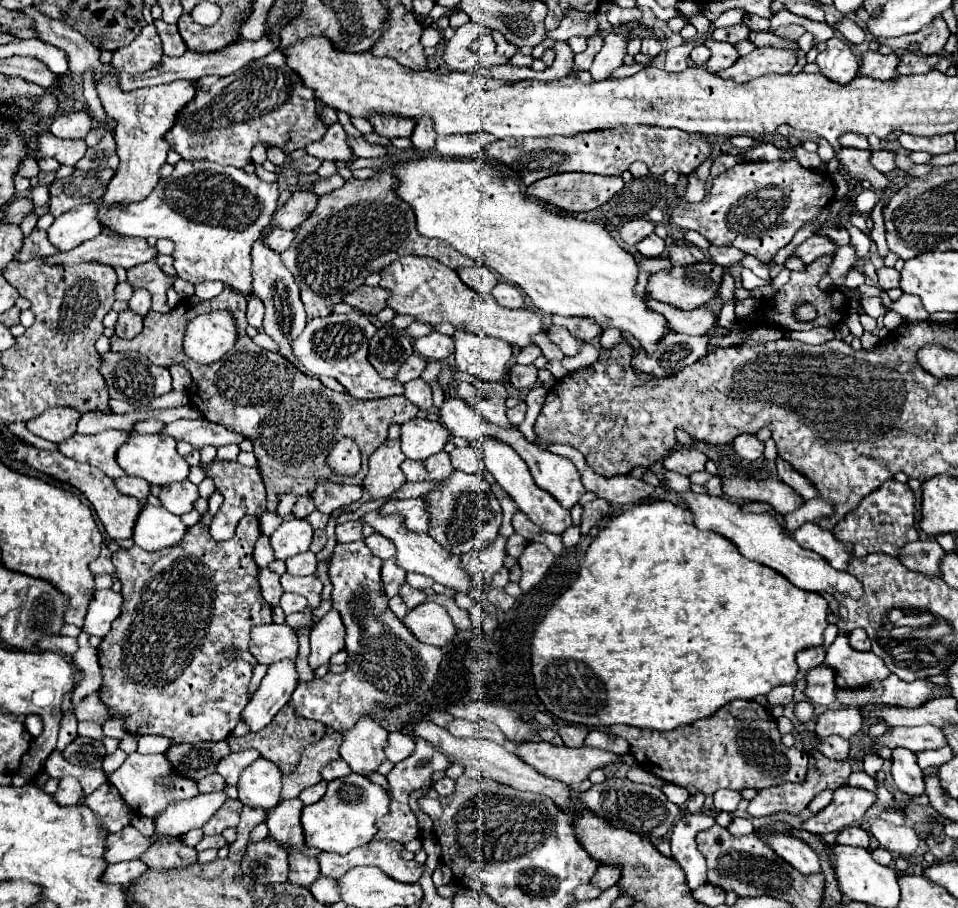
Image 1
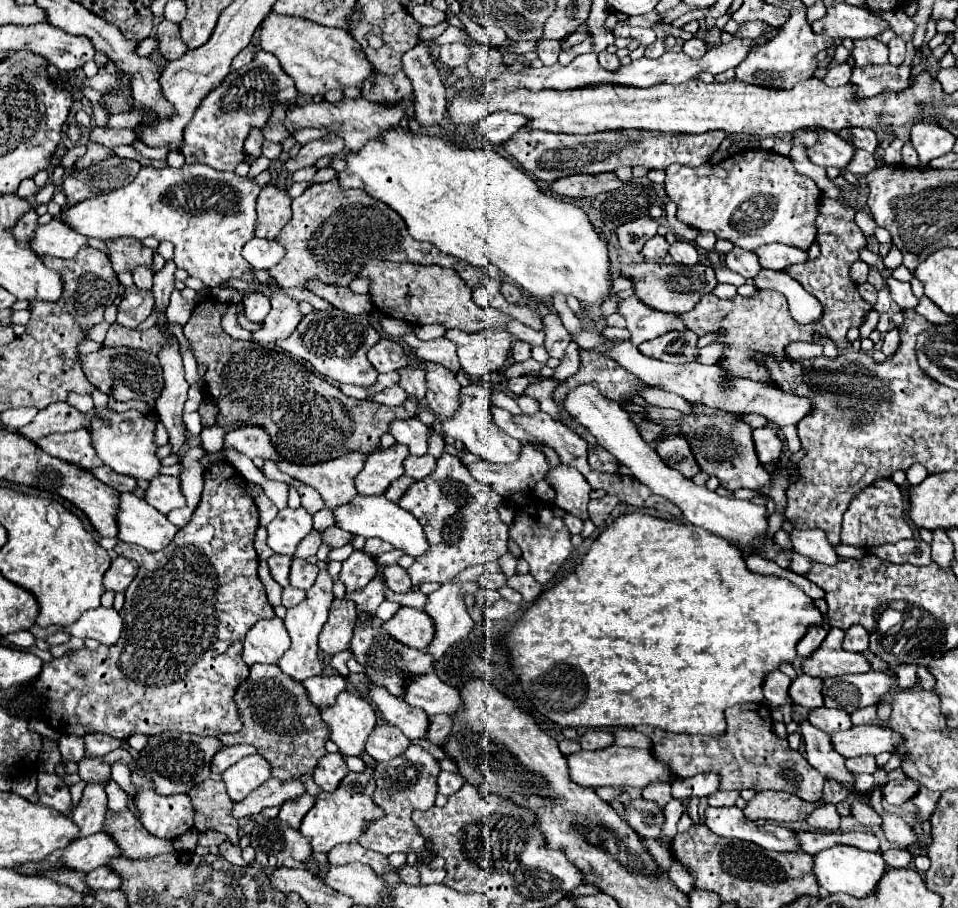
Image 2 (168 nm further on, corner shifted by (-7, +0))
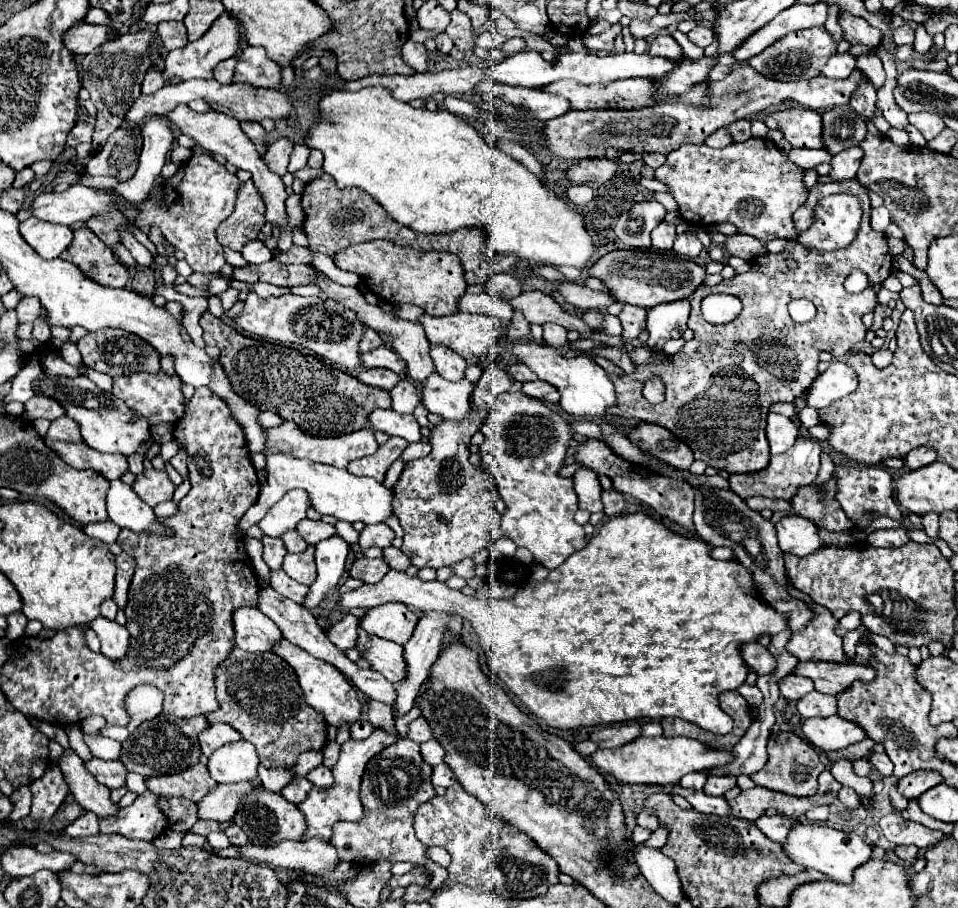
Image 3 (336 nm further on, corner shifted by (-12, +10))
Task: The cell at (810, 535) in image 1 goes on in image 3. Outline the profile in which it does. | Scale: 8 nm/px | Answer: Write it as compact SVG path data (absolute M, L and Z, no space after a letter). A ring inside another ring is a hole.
M786 515L774 527L778 537L778 547L784 553L804 557L824 545L824 541L818 537L816 525L804 517Z

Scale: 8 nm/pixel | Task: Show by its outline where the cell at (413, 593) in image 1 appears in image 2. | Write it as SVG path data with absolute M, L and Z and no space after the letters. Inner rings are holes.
M401 565L387 567L385 575L387 575L387 585L389 585L391 591L395 591L395 593L409 593L411 591L413 583L411 583L407 571Z

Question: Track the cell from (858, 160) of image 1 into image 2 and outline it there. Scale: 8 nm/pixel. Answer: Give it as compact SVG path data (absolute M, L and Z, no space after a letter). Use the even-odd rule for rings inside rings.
M819 129L819 141L807 149L807 155L819 167L845 169L847 163L851 163L855 151L857 149L851 147L851 143L847 143L837 133Z

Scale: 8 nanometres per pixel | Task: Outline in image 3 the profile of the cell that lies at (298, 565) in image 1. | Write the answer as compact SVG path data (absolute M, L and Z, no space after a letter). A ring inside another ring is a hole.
M304 551L298 555L286 555L282 569L286 575L302 585L312 585L316 581L316 565L314 565L314 551Z

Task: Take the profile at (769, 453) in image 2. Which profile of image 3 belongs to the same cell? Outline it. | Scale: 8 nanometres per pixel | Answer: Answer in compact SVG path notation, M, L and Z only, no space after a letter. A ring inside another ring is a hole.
M770 413L766 437L770 443L770 453L778 455L778 453L784 453L788 447L794 445L796 437L798 437L798 427L792 419L778 415L778 413Z

